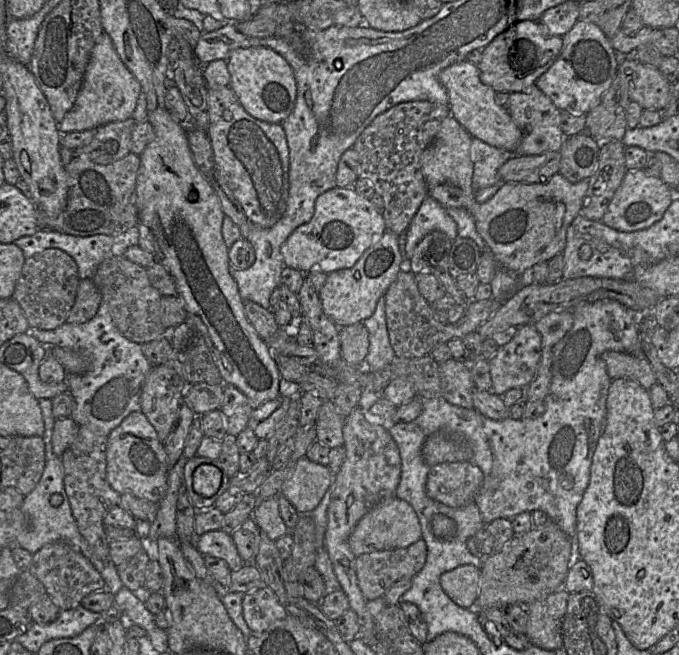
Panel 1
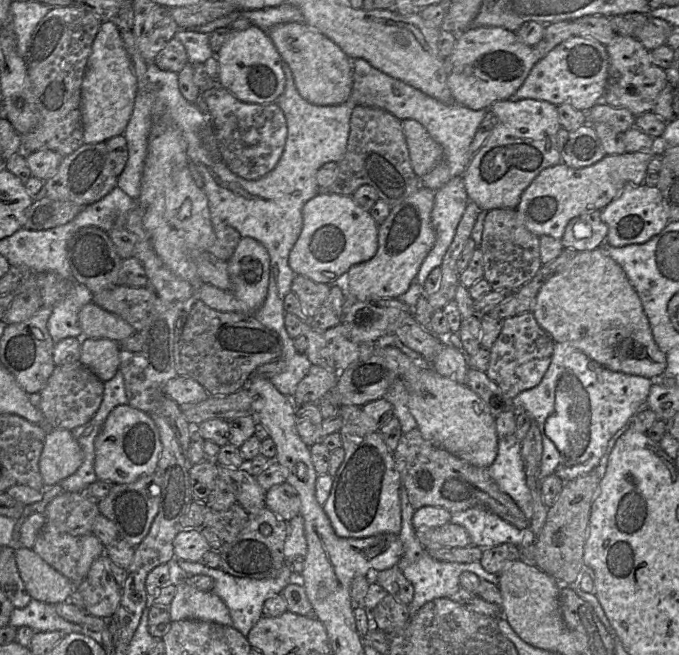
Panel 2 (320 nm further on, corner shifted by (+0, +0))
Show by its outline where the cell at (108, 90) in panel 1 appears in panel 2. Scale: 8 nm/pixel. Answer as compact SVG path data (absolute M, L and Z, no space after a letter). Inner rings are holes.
M113 21L102 22L93 41L81 85L84 143L106 142L112 137L123 135L133 111L137 90L137 78L120 30Z

